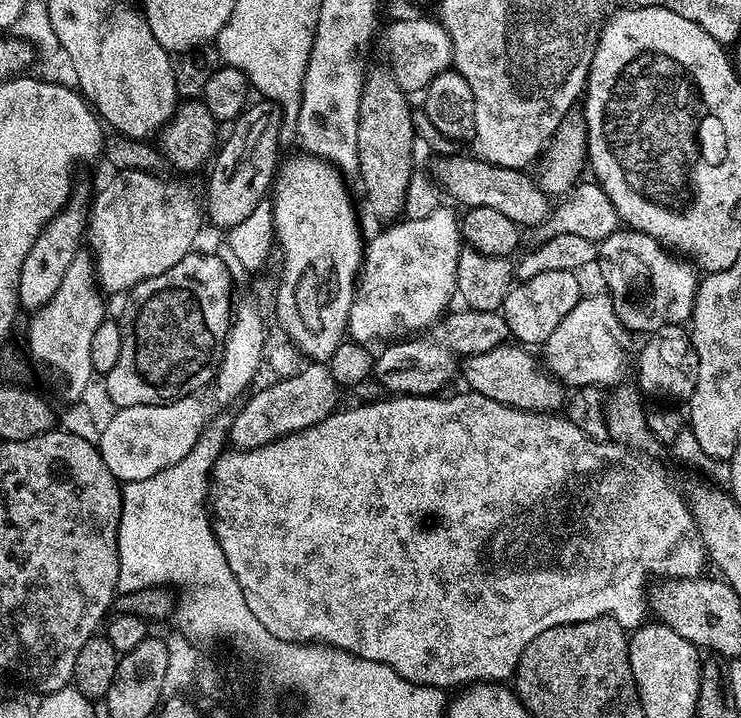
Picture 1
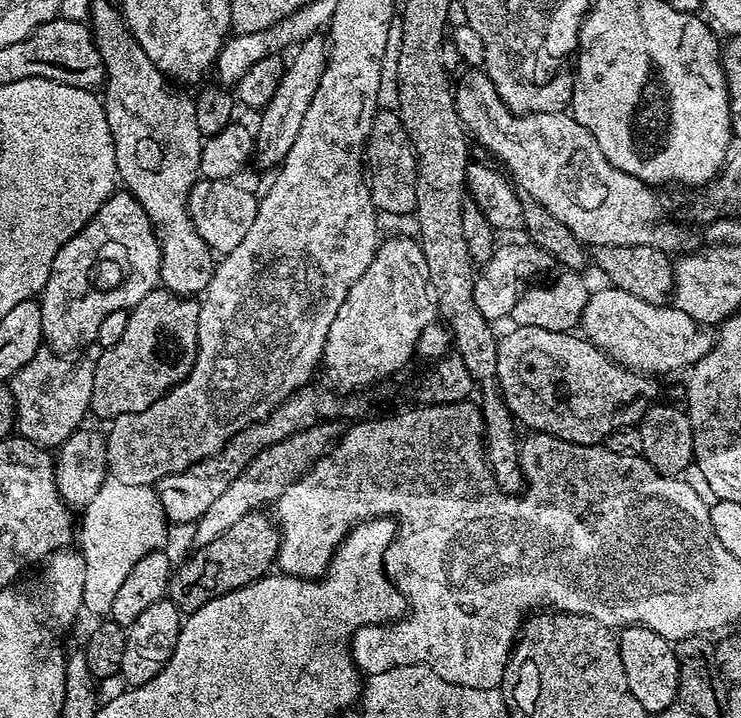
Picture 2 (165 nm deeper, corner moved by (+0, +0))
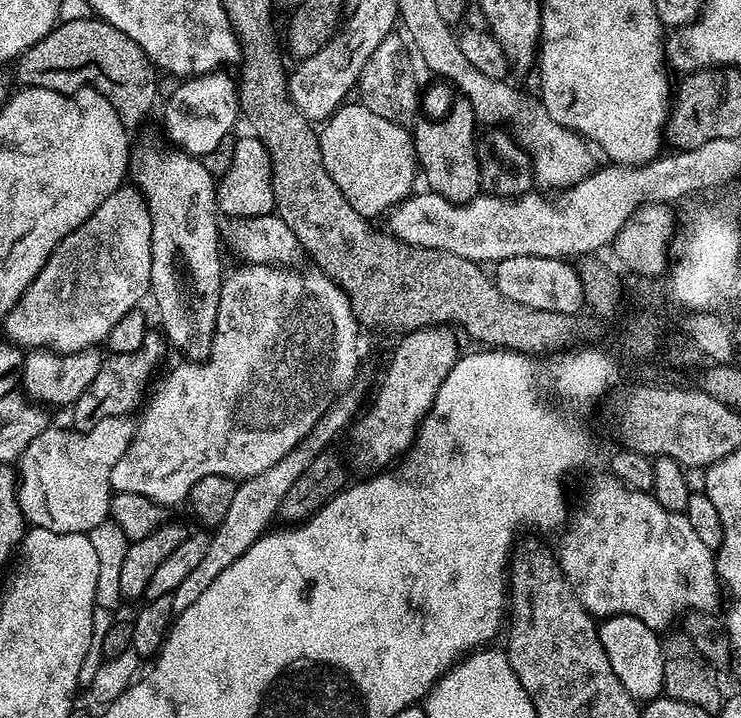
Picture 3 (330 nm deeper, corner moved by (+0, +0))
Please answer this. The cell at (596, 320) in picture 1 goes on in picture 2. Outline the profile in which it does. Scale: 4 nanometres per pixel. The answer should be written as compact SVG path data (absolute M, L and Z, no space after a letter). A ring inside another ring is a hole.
M603 287L589 295L578 328L584 339L605 352L615 364L641 374L676 372L679 368L691 369L712 349L713 333L681 308L651 304L626 294L626 290Z

